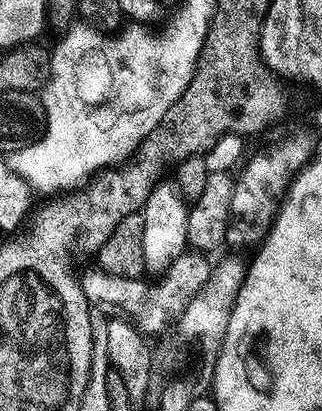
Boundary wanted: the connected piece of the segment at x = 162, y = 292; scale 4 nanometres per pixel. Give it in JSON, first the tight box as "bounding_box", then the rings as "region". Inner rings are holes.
{"bounding_box":[82,251,212,335],"region":[[[186,251],[163,274],[162,281],[164,283],[160,284],[158,288],[152,289],[142,279],[129,281],[127,277],[101,276],[99,272],[96,272],[97,274],[88,273],[82,277],[84,294],[89,304],[95,308],[100,307],[104,311],[116,309],[120,312],[117,314],[131,319],[141,333],[145,335],[160,333],[172,320],[173,324],[183,311],[191,306],[193,298],[201,293],[209,281],[212,265],[205,257],[207,257],[205,254],[196,251]],[[99,276],[102,278],[101,281]]]}

